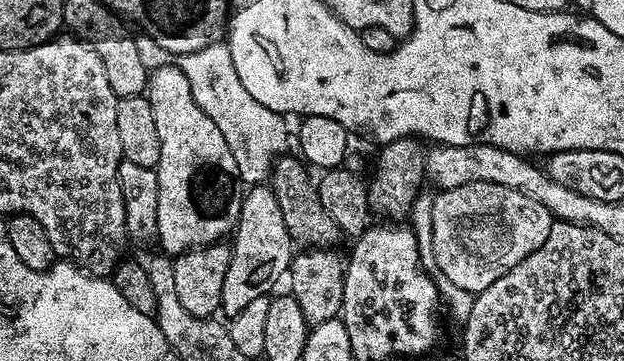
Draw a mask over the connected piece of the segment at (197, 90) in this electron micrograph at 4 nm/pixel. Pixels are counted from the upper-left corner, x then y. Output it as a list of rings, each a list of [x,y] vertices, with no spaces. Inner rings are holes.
[[[214,43],[194,53],[182,53],[176,58],[175,64],[183,71],[183,75],[187,75],[187,83],[191,85],[191,95],[195,95],[195,103],[203,107],[203,111],[207,111],[215,127],[219,127],[223,139],[227,139],[227,147],[231,147],[231,155],[235,155],[235,163],[239,167],[240,180],[249,187],[262,184],[272,174],[273,164],[278,157],[286,152],[285,144],[288,141],[290,144],[291,129],[285,126],[286,118],[271,111],[271,107],[263,107],[263,103],[258,103],[243,88],[243,82],[235,72],[235,63],[231,60],[228,44]]]

